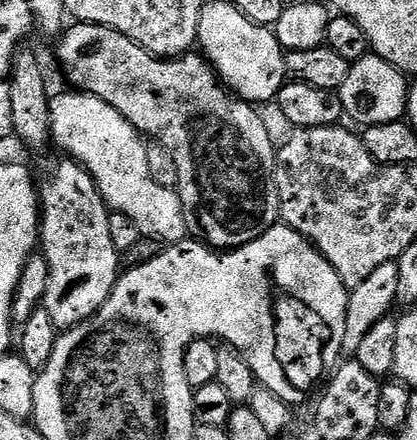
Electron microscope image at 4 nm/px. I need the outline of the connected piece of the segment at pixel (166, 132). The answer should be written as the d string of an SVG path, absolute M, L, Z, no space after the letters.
M74 21L72 25L56 39L56 41L58 40L57 62L61 65L66 80L73 85L70 87L74 91L94 94L99 100L114 106L134 128L141 131L142 135L148 136L150 139L153 137L153 140L171 151L175 168L179 168L179 180L175 187L175 193L181 199L181 215L185 217L185 229L194 239L204 242L206 246L218 252L228 252L237 249L238 246L244 246L246 242L253 242L278 221L281 205L277 199L277 185L273 179L277 150L271 136L267 136L267 128L263 128L263 120L256 105L242 102L240 98L230 93L218 78L217 71L200 53L190 52L181 55L180 58L157 58L154 54L147 53L143 47L132 42L127 36L106 26L78 21Z

